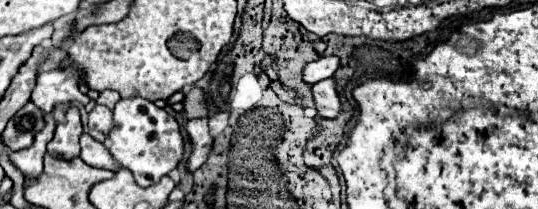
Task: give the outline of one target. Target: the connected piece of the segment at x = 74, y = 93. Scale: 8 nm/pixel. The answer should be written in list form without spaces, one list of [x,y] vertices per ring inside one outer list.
[[[69,66],[38,74],[30,101],[43,112],[51,112],[61,102],[81,102],[85,106],[90,98],[79,90],[79,70]]]

